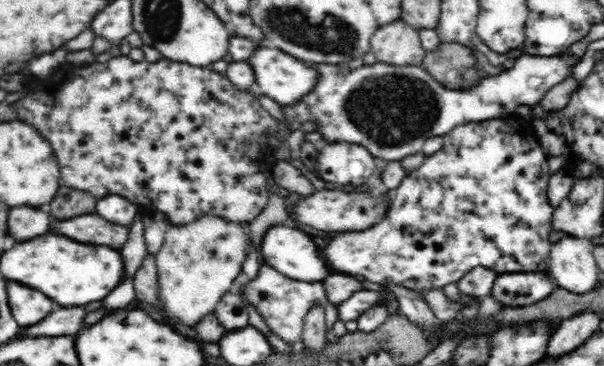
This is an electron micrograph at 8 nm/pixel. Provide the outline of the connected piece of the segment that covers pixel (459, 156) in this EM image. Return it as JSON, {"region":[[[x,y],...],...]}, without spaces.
{"region":[[[493,119],[481,122],[471,122],[459,125],[450,133],[443,136],[444,147],[432,155],[426,156],[423,165],[407,174],[401,185],[395,188],[395,197],[391,199],[391,207],[388,208],[387,217],[382,218],[374,226],[358,232],[339,233],[329,246],[323,251],[322,257],[327,267],[333,271],[344,272],[354,277],[364,278],[384,289],[391,286],[405,288],[419,294],[421,300],[429,290],[442,290],[450,283],[457,283],[466,273],[474,267],[481,266],[493,270],[498,274],[519,272],[548,272],[548,262],[552,244],[549,243],[551,233],[551,221],[553,221],[554,209],[547,198],[547,186],[550,181],[548,154],[540,145],[531,145],[525,137],[515,133],[505,121]]]}

